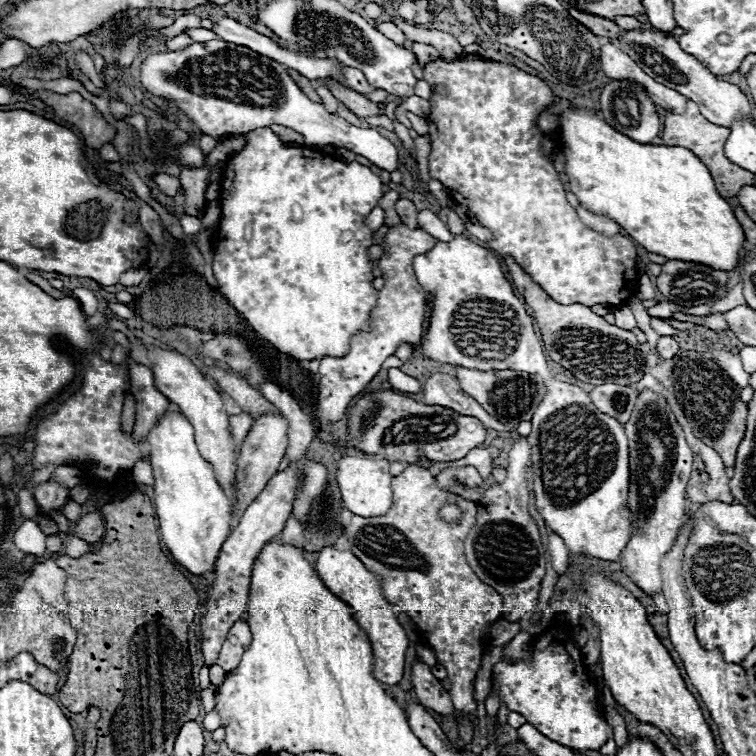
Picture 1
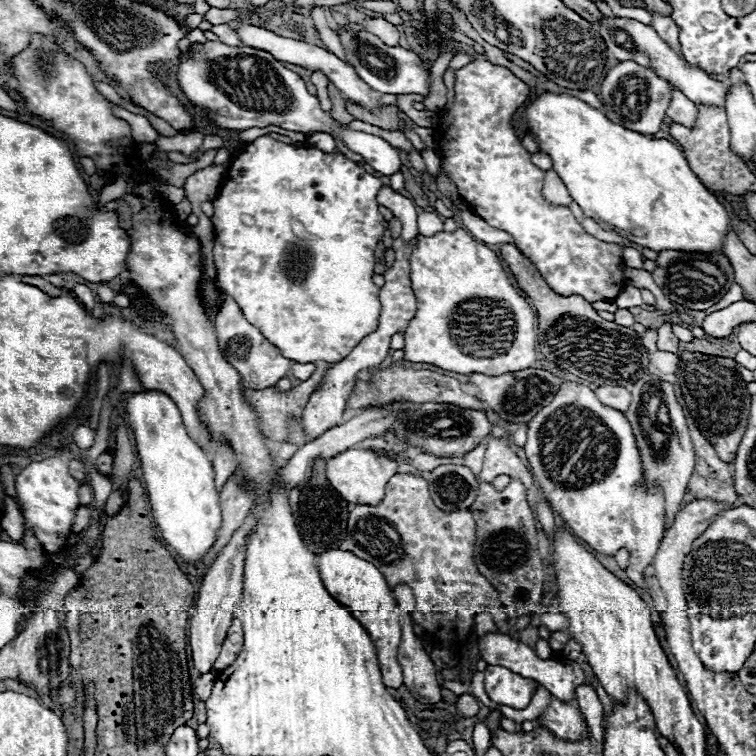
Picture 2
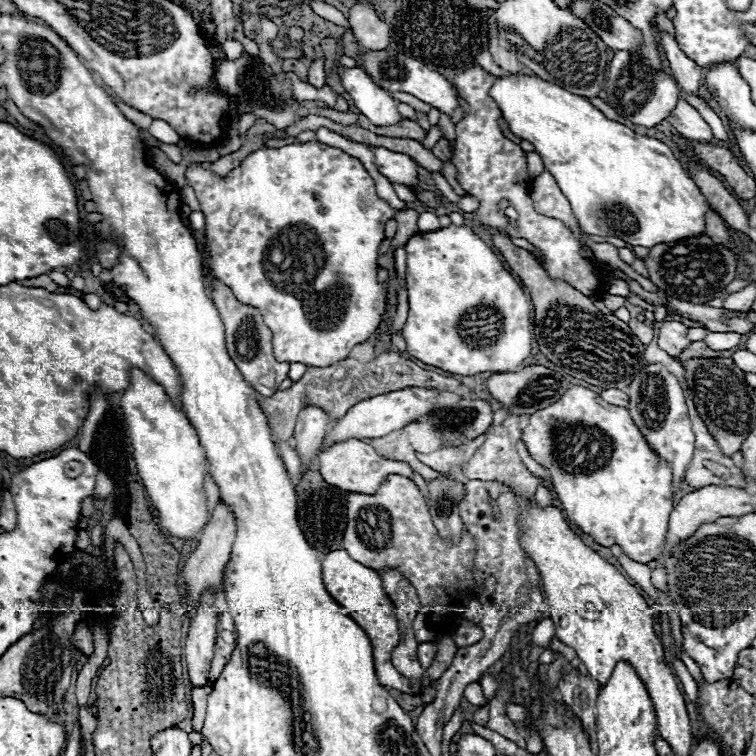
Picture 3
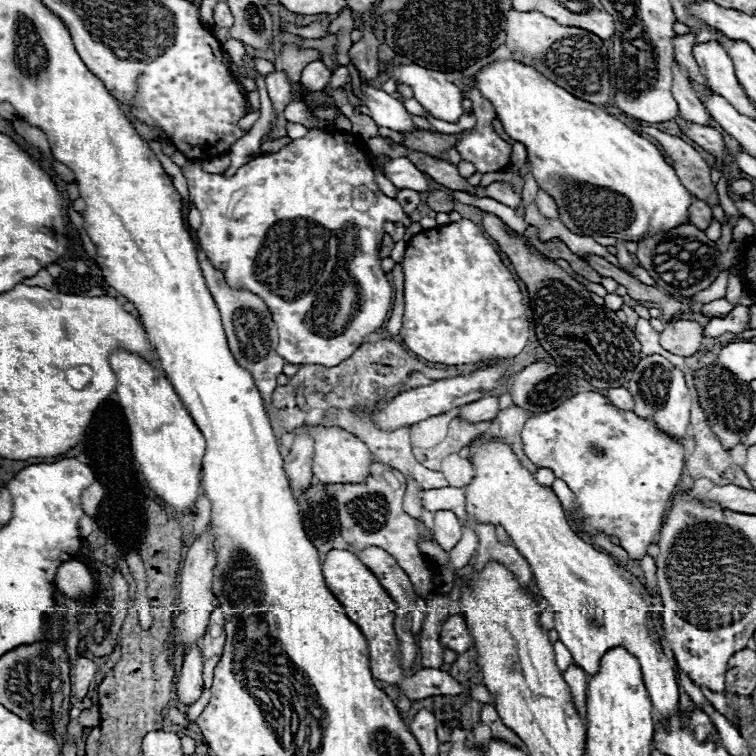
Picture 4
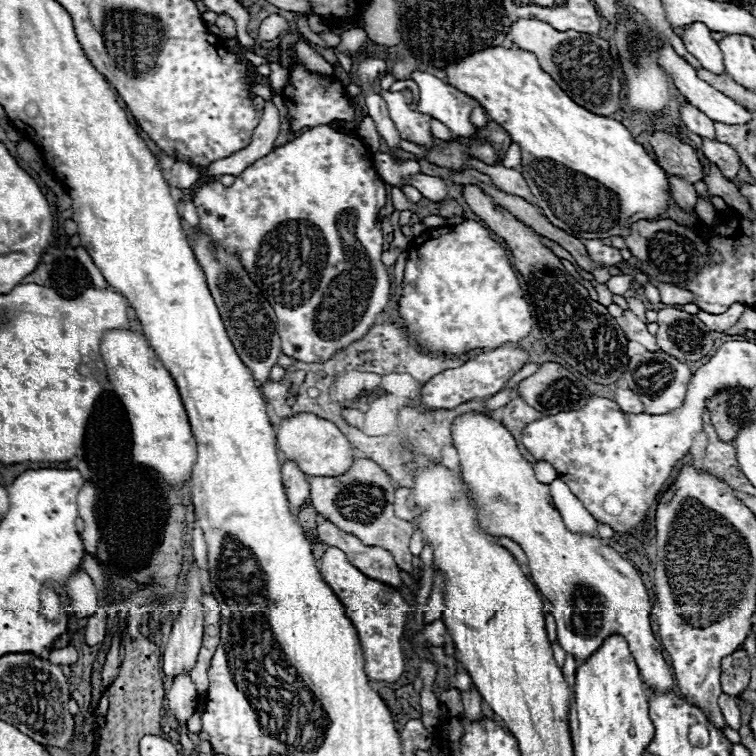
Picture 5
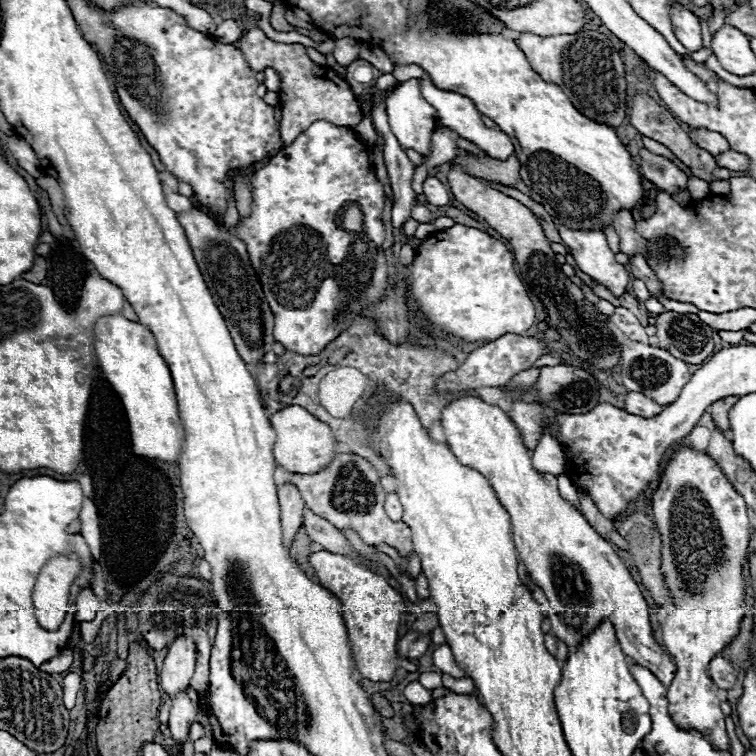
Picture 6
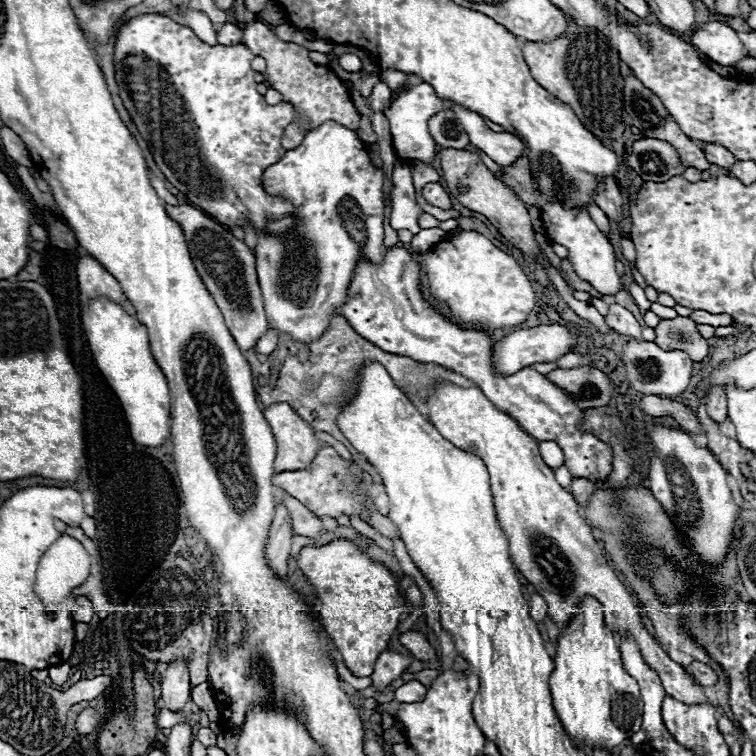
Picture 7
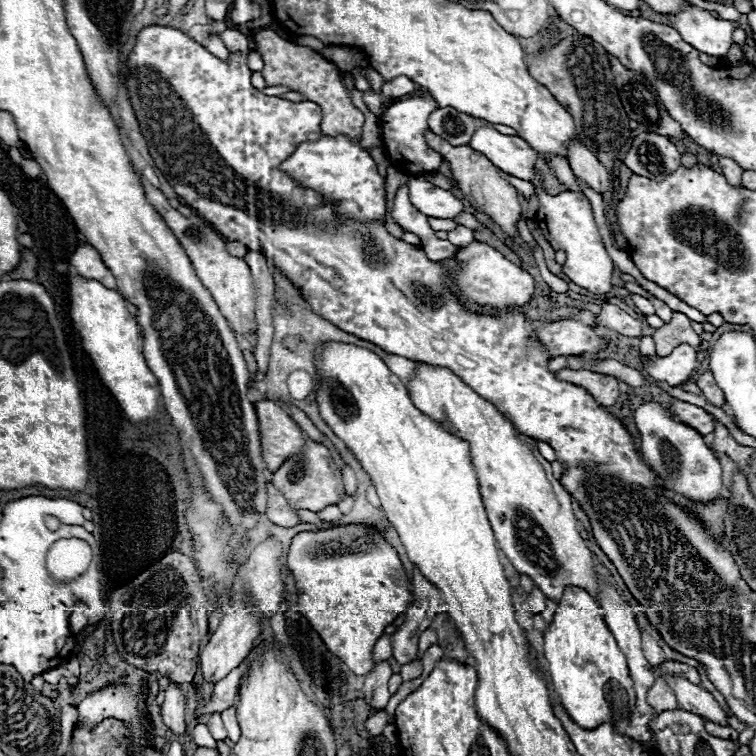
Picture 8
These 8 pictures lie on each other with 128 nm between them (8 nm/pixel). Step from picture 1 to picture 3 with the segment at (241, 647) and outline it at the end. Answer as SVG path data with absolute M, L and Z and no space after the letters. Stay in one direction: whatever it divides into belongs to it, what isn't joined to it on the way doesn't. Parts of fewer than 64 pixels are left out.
M222 612L220 614L220 624L218 624L218 638L216 638L216 652L214 652L214 660L212 660L212 668L208 672L208 682L214 682L220 672L224 670L226 662L230 660L234 648L236 648L236 626L234 620Z

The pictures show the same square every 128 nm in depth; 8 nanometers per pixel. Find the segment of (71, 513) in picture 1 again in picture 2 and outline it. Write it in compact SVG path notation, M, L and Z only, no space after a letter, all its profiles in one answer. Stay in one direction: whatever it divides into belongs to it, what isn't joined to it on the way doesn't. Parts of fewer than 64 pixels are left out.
M80 506L78 510L76 510L76 516L74 516L74 526L72 526L72 530L86 530L88 528L88 524L90 524L90 512L88 512L88 508L84 508L84 506Z

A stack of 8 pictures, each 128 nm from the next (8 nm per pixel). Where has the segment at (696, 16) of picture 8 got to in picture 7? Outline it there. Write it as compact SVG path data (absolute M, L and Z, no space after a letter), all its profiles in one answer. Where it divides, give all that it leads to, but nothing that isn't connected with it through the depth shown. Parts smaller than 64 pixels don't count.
M722 22L700 24L690 36L690 44L698 46L704 54L722 66L736 66L744 56L748 56L738 34Z

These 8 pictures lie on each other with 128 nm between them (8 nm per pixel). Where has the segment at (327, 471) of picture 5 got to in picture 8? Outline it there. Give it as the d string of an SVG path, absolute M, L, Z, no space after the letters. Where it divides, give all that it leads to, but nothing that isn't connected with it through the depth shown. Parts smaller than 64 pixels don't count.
M260 400L254 406L262 432L262 456L268 470L274 472L288 458L302 454L306 438L300 426L286 414L280 404L272 400Z

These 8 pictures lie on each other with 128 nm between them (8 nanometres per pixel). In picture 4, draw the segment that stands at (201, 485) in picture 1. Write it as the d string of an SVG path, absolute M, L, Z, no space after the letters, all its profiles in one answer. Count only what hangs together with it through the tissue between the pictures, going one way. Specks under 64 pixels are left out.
M116 350L110 354L110 366L118 378L116 394L130 430L132 454L146 484L174 512L190 512L200 496L202 456L206 450L204 436L196 428L168 378L150 362L144 362L144 358L132 352Z

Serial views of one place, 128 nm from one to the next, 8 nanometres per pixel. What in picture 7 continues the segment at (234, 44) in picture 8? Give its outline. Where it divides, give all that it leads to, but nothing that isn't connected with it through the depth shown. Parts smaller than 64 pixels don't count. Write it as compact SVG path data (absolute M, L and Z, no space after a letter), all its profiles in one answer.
M226 22L220 30L218 30L218 44L224 46L232 46L232 44L240 44L242 42L242 30L236 24Z

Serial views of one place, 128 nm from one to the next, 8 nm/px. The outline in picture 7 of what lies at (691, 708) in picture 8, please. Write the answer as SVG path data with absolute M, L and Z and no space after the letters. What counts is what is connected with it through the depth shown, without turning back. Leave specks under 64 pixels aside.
M440 384L430 394L426 404L430 408L430 420L438 432L456 448L480 456L488 466L496 514L500 526L512 538L510 556L526 580L530 580L530 584L534 584L534 588L544 594L542 598L546 600L548 614L554 624L566 628L574 616L572 612L582 604L582 596L592 596L604 608L610 630L636 640L642 658L652 670L658 672L670 696L688 704L704 702L706 696L702 688L694 684L686 670L670 660L660 644L648 634L638 612L638 604L632 600L630 590L608 564L604 550L592 536L592 526L582 520L580 506L574 496L566 492L554 478L544 476L538 468L538 444L532 442L532 436L528 436L514 418L500 412L480 388L464 390L456 384Z

